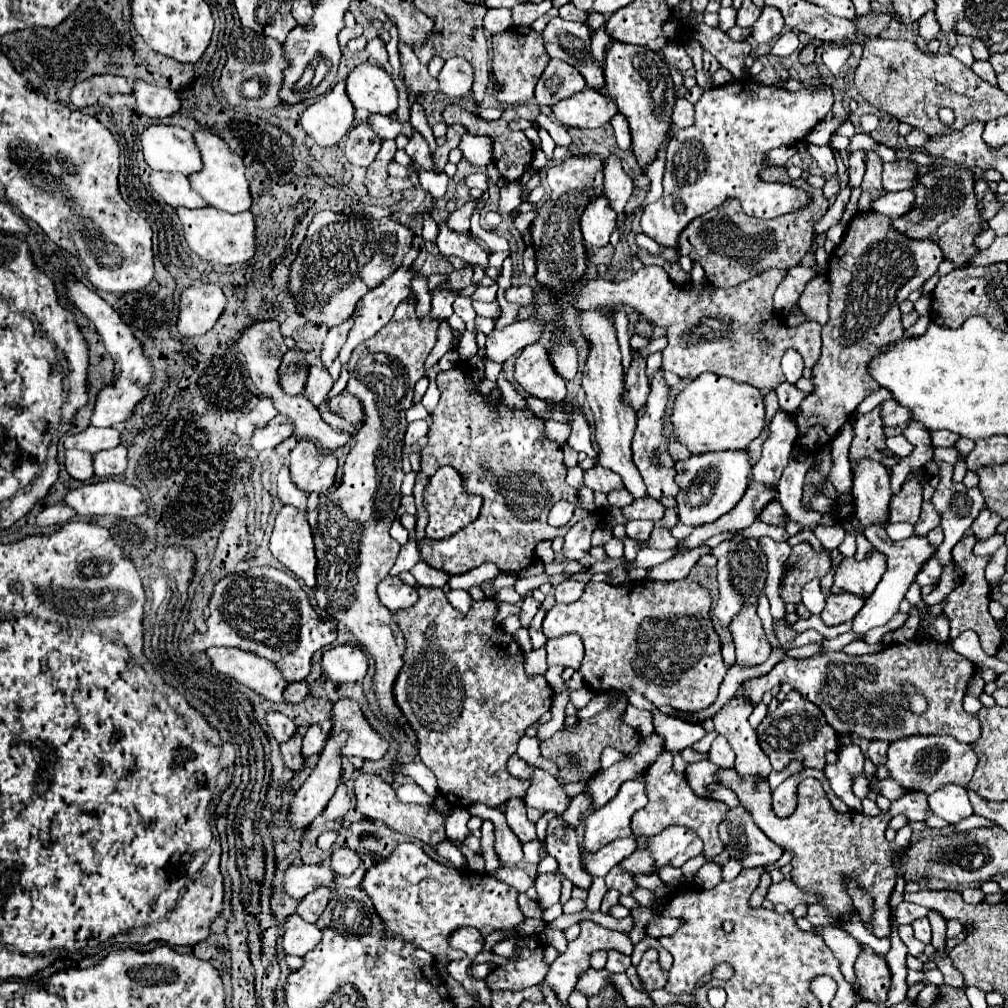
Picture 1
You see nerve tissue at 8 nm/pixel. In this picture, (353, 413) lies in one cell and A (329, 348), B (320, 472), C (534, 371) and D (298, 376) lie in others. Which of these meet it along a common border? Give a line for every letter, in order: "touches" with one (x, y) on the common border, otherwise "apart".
A: apart
B: apart
C: apart
D: apart

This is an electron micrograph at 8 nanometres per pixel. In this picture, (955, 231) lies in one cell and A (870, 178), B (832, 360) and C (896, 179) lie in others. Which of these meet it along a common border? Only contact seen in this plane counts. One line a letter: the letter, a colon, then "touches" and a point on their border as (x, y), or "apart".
A: apart
B: touches (917, 238)
C: touches (917, 180)

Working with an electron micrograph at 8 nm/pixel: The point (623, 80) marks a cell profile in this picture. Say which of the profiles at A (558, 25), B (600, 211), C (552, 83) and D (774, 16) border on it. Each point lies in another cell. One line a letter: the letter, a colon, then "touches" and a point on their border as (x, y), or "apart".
A: touches (604, 78)
B: apart
C: apart
D: apart

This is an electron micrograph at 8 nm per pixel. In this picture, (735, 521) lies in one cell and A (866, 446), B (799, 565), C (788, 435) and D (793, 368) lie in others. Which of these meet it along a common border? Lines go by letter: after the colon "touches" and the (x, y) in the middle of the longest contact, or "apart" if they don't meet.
A: apart
B: apart
C: touches (762, 482)
D: apart

